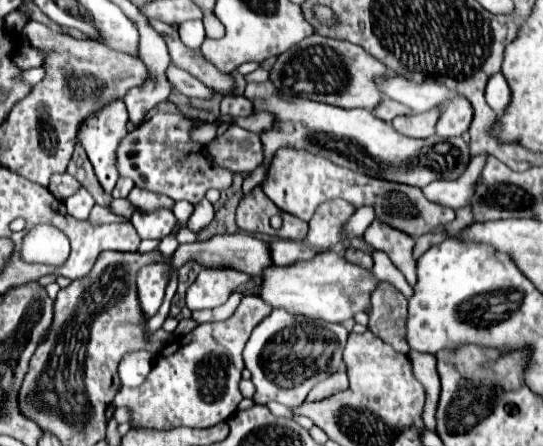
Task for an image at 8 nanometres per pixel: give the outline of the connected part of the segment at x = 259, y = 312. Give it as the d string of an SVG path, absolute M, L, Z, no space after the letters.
M245 296L231 318L223 322L211 322L211 324L199 324L193 332L175 338L171 344L167 344L161 354L155 360L155 366L151 374L147 376L145 384L139 388L121 388L113 400L111 406L115 408L127 408L131 418L131 428L155 428L155 430L169 430L175 426L189 426L189 428L209 428L219 422L225 422L235 410L237 404L243 400L243 394L239 390L241 372L245 368L243 364L243 348L253 332L253 328L271 312L271 306L259 298L259 296Z

